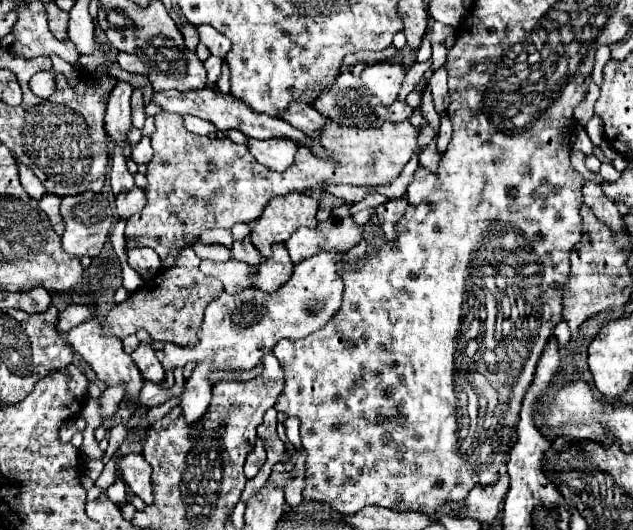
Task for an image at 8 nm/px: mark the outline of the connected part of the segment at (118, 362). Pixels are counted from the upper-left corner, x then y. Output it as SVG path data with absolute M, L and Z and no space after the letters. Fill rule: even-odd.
M92 318L92 320L72 328L68 332L68 342L92 366L98 380L102 380L108 388L122 382L124 384L124 400L128 402L128 408L136 410L138 408L138 396L140 396L140 390L144 386L144 380L140 378L140 372L136 370L136 364L132 362L130 354L126 354L122 350L122 342L118 338L104 338L100 334L100 322L102 322L102 318Z

